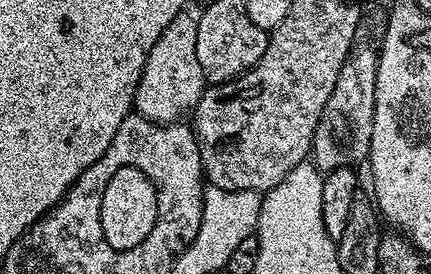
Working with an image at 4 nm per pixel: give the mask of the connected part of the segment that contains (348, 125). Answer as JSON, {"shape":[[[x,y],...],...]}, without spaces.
{"shape":[[[356,47],[341,66],[341,74],[337,74],[337,86],[333,86],[329,102],[325,102],[325,110],[317,122],[311,143],[310,159],[320,173],[329,173],[334,168],[359,166],[362,160],[364,163],[370,157],[378,65],[374,47]]]}

